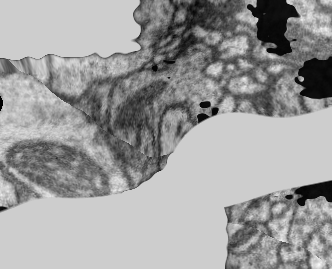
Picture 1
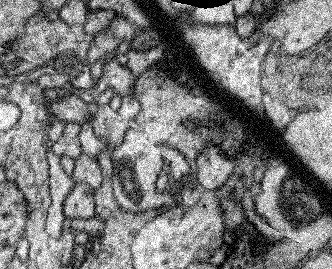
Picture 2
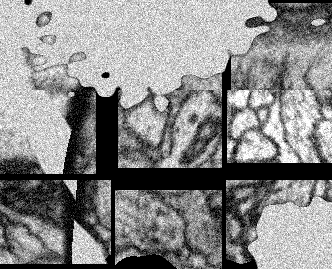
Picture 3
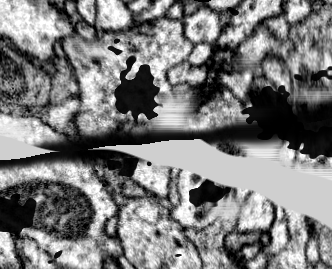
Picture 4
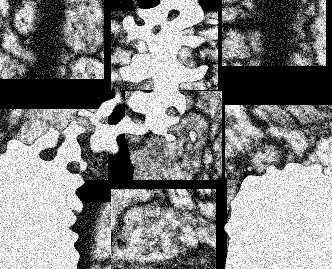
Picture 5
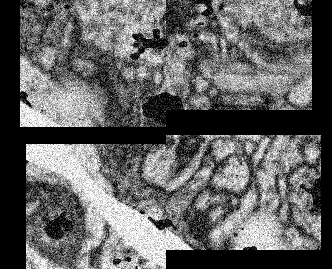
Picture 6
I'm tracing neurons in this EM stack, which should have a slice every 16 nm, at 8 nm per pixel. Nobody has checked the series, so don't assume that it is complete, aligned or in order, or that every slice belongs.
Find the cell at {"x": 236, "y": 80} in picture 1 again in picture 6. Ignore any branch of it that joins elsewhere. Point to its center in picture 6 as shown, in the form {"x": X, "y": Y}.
{"x": 239, "y": 101}

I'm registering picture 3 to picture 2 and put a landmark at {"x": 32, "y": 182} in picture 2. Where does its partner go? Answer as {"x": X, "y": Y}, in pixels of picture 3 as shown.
{"x": 299, "y": 124}

